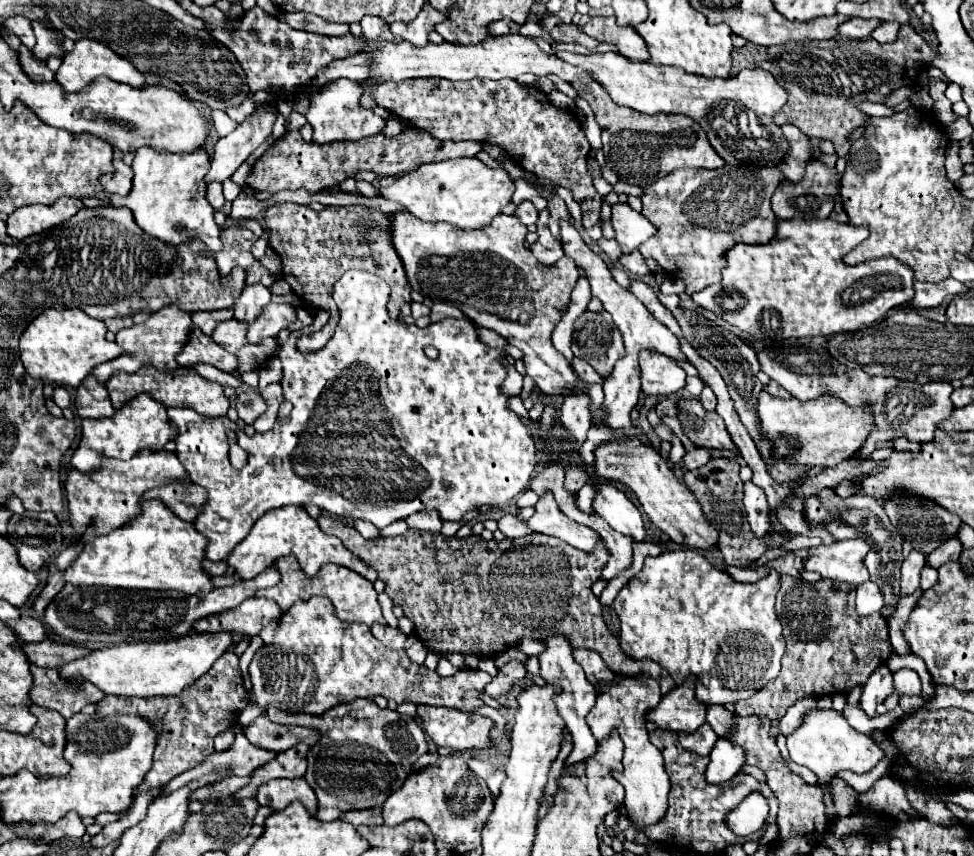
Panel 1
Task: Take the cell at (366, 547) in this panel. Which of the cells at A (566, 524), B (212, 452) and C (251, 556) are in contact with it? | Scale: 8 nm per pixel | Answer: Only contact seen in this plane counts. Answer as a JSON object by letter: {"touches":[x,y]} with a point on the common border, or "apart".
{"A":{"touches":[567,542]},"B":{"touches":[337,516]},"C":{"touches":[347,548]}}

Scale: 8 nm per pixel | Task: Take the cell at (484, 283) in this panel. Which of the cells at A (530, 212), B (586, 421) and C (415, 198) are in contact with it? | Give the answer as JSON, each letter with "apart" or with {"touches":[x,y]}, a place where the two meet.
{"A":{"touches":[520,220]},"B":{"touches":[589,404]},"C":{"touches":[449,222]}}

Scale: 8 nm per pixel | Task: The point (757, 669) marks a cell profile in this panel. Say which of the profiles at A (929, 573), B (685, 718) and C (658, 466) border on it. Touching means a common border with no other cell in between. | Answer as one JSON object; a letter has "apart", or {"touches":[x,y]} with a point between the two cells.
{"A":"apart","B":{"touches":[695,688]},"C":{"touches":[694,549]}}

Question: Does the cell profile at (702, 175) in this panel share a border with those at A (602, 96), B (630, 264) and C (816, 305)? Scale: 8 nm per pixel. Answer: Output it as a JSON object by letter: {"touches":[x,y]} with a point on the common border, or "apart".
{"A":{"touches":[685,167]},"B":{"touches":[642,254]},"C":{"touches":[748,244]}}

